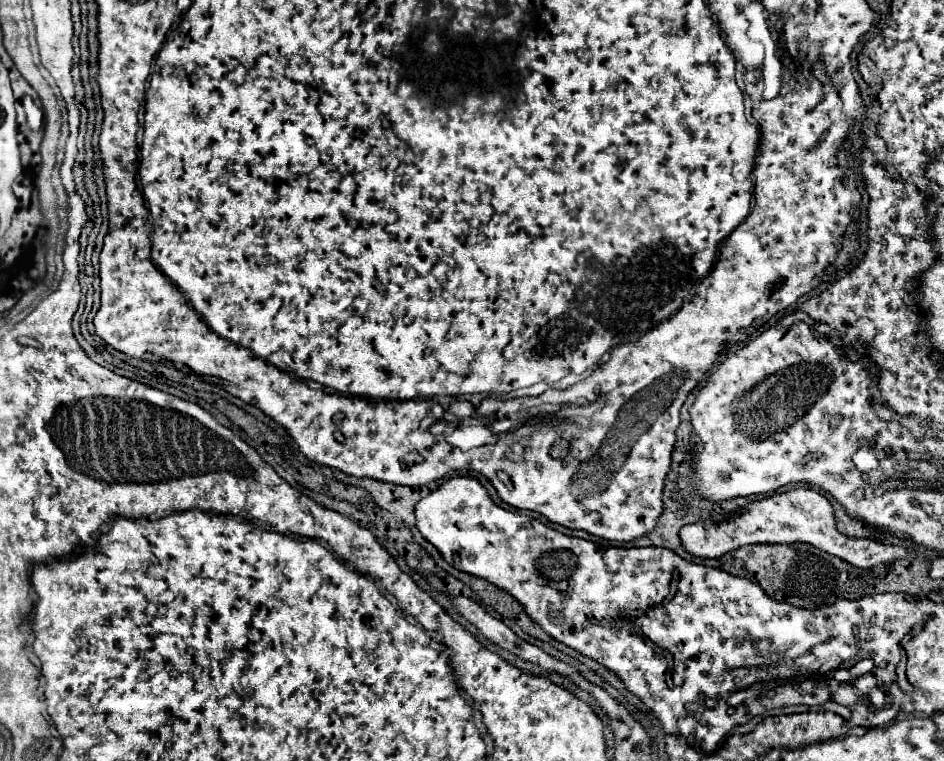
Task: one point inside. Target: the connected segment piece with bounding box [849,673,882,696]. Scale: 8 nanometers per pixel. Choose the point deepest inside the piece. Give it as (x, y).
(863, 685)

